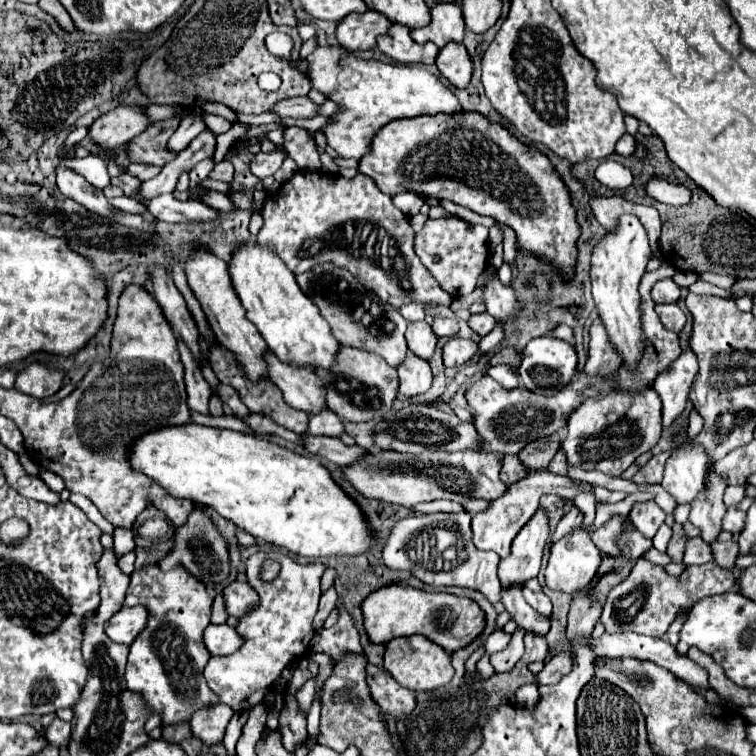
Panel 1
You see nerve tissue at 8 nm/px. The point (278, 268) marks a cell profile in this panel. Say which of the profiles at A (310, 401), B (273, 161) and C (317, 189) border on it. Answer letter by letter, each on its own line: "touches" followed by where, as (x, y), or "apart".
A: touches (289, 361)
B: apart
C: touches (277, 254)

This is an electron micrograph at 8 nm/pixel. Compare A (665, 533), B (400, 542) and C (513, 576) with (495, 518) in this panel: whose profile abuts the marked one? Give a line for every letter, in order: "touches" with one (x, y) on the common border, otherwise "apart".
A: apart
B: touches (476, 546)
C: touches (518, 532)

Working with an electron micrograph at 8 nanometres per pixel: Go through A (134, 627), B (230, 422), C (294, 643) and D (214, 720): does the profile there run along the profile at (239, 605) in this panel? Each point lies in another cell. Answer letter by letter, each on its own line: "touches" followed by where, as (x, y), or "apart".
A: apart
B: apart
C: touches (254, 602)
D: apart

